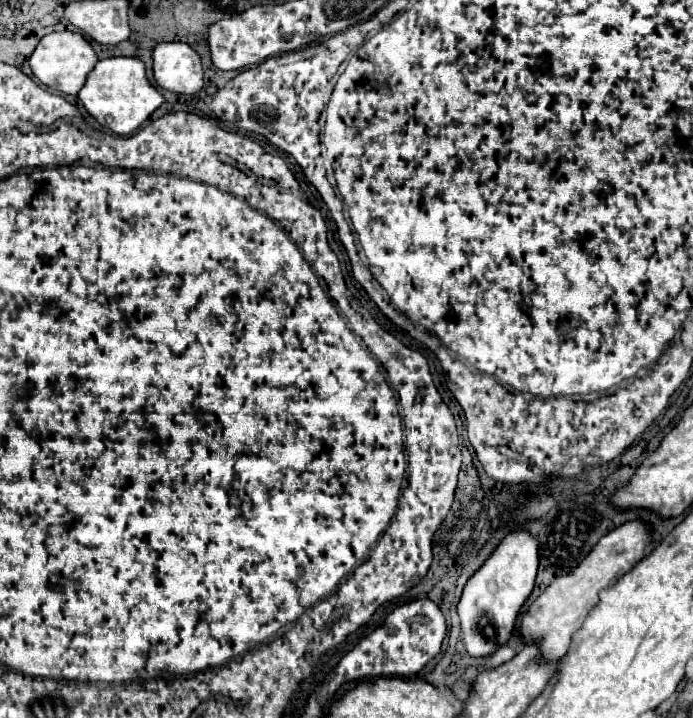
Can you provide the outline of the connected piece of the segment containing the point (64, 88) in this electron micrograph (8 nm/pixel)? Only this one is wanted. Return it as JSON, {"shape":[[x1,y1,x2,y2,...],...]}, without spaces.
{"shape":[[69,30,51,32,43,36,29,58,31,72,37,76,37,80,43,86,57,90,61,94,69,94,69,96,77,96,81,86,85,84,87,74,93,70,95,64,97,64,97,54,91,48,91,44,81,34,69,32]]}

